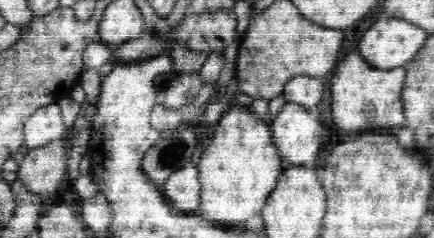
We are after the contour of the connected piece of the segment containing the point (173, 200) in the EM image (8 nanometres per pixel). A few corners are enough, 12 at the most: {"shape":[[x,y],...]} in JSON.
{"shape":[[197,163],[174,172],[161,191],[173,211],[197,210]]}

